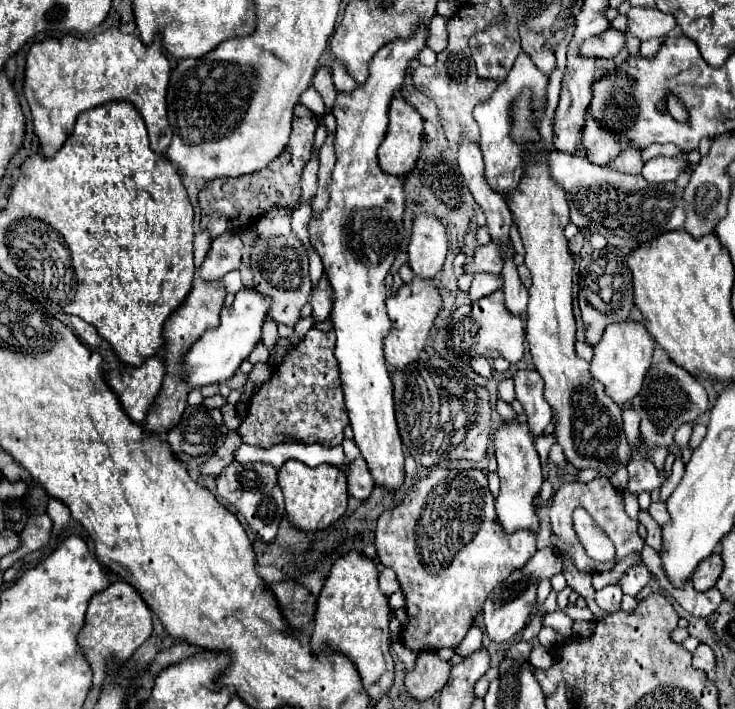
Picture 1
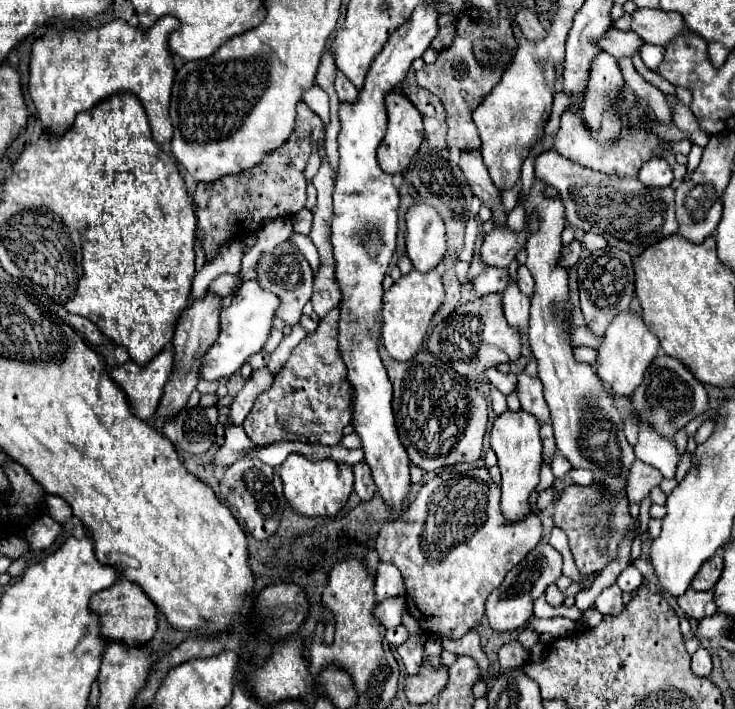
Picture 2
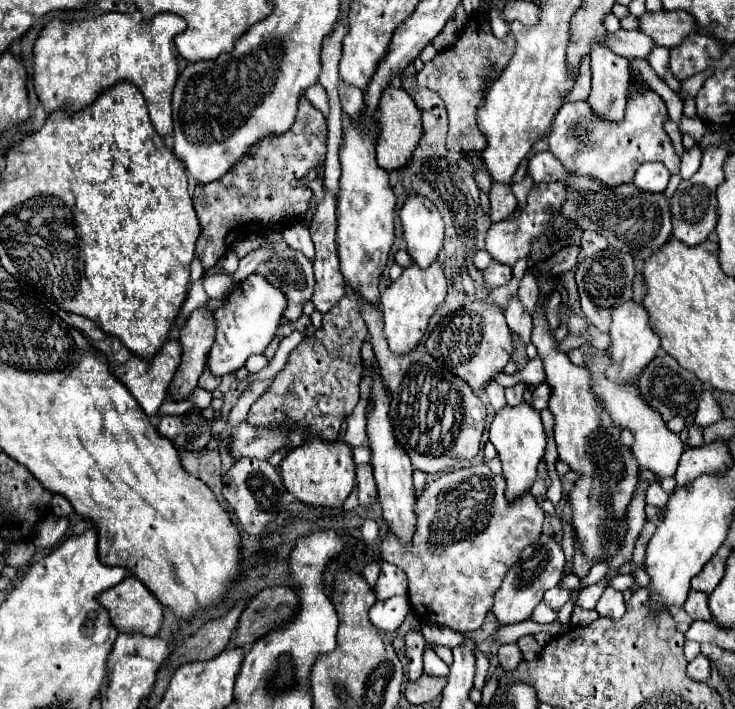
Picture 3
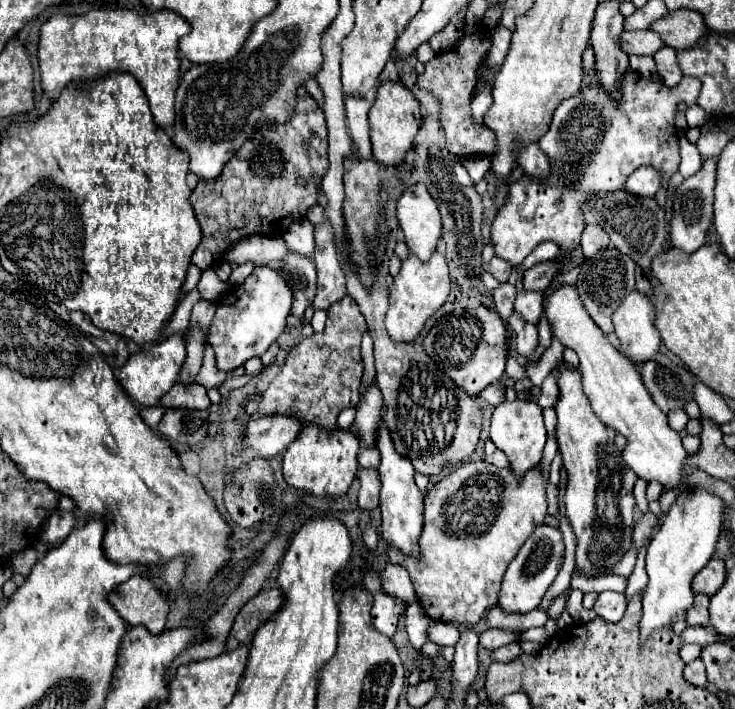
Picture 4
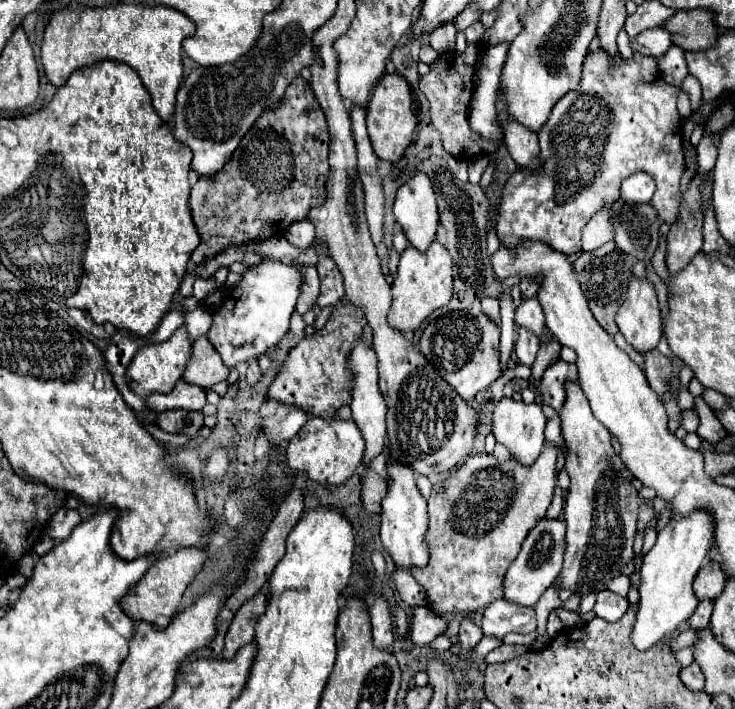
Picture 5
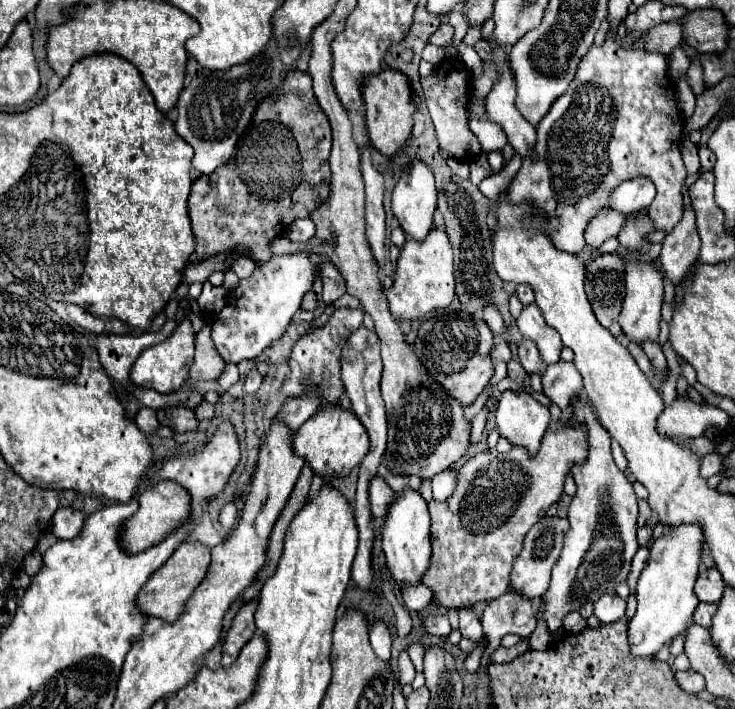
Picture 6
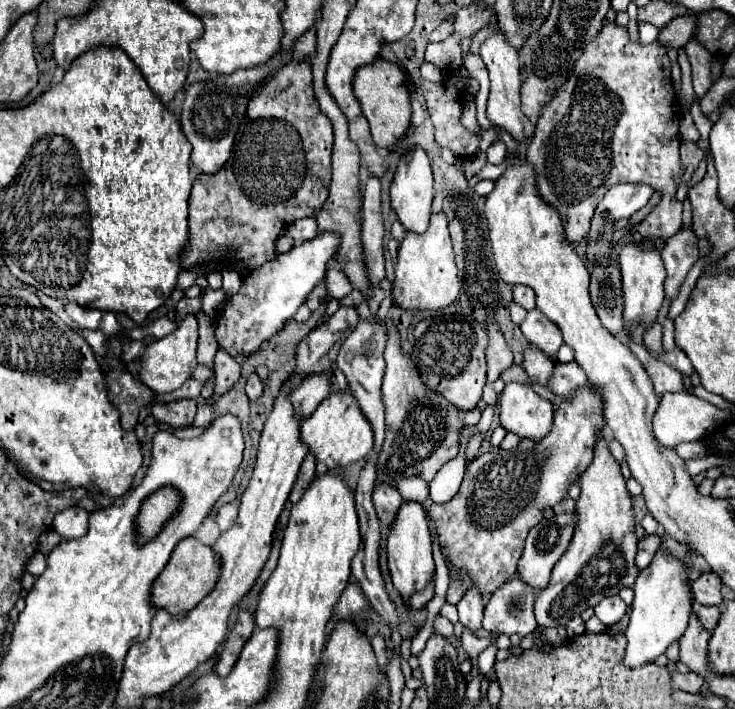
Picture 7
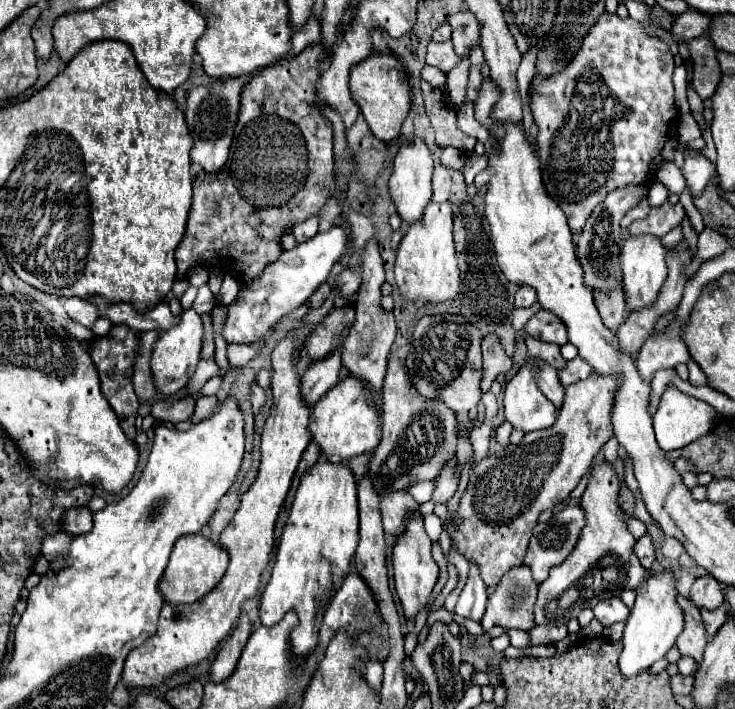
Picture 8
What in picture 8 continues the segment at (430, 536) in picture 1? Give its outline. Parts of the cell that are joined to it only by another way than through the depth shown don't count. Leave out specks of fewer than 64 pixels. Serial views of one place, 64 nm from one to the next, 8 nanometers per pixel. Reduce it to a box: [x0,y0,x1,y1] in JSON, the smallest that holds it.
[434,374,618,588]

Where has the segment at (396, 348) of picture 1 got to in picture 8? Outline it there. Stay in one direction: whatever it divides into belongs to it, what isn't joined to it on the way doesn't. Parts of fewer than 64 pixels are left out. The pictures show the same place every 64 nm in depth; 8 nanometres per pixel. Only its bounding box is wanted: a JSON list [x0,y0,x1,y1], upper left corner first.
[396,202,460,304]

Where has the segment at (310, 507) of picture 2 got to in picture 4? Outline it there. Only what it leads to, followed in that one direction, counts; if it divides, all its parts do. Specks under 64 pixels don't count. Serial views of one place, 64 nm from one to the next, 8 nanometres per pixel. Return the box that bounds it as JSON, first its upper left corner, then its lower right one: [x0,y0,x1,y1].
[284,426,360,498]

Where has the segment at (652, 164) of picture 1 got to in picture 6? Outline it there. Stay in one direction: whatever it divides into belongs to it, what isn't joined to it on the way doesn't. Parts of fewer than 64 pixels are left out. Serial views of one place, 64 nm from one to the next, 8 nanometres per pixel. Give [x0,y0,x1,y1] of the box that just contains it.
[608,176,654,214]

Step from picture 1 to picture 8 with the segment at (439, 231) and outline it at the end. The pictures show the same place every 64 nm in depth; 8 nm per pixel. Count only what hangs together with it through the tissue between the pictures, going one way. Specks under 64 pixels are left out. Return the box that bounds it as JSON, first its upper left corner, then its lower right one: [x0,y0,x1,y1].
[390,138,434,224]

